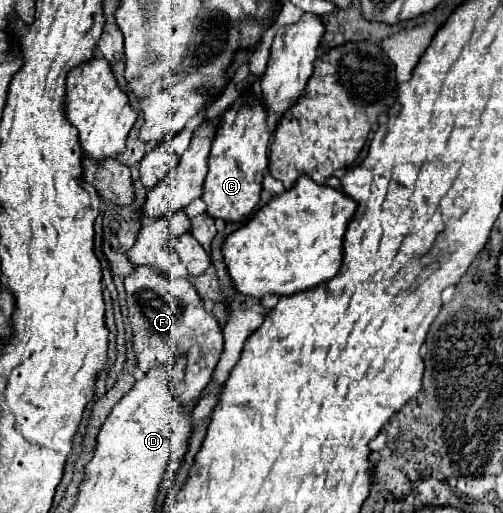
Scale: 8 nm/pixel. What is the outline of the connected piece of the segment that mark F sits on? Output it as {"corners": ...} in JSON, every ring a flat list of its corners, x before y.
{"corners":[[139,266,125,278,129,322,133,328,133,346,141,372,159,364,171,364,175,354,189,354,185,382,171,384,171,392,179,402,195,402,213,376,223,352,223,334,211,312,205,310,195,286,187,278,159,274,151,266]]}

